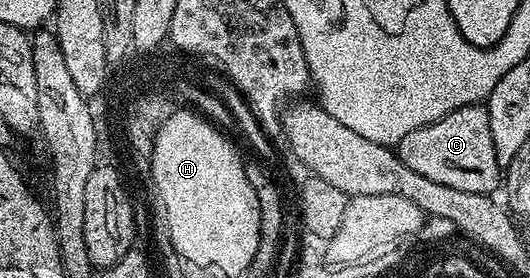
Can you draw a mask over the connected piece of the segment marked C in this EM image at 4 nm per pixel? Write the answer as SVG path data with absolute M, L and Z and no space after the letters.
M474 103L457 109L413 133L405 133L397 145L397 154L409 169L417 173L471 173L473 189L491 195L501 187L501 168L493 149L493 133L489 129L486 106Z

